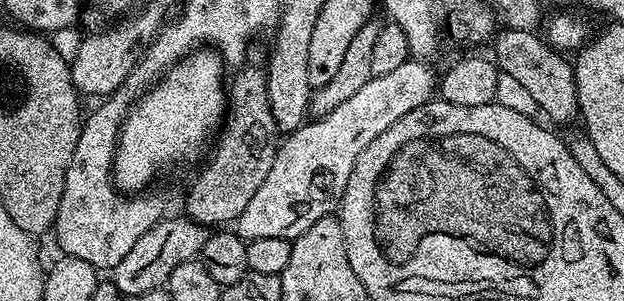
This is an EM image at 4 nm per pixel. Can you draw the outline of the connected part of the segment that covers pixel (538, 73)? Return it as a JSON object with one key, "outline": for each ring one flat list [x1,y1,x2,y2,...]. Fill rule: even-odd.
{"outline":[[507,27,505,31,499,31,492,40,492,59,498,65,499,72,518,79,528,89,539,113,543,117,546,115,547,121,555,120,558,124,566,124,573,116,575,119,579,111,573,63,565,55,551,48,545,39,537,40,533,31,511,27]]}

